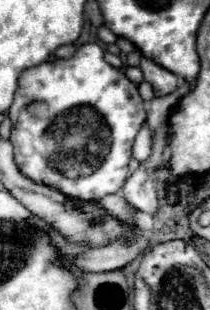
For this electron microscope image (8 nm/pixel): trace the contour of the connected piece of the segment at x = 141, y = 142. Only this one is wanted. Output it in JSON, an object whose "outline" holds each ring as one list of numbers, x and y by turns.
{"outline":[[144,124,144,128,138,132,138,136,136,136,136,140,134,140,132,156,134,156,138,162,144,162,144,160,150,156,150,146,152,146,150,130,148,130,148,126]]}

